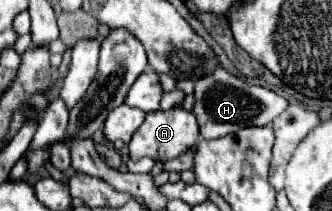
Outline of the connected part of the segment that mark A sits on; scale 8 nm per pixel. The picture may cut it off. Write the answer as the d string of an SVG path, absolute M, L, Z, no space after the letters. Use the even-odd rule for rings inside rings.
M156 110L156 112L148 112L144 124L136 130L136 134L132 136L128 148L130 148L130 158L132 160L140 160L144 156L156 160L156 162L166 162L166 160L174 160L180 154L188 152L190 148L194 148L194 144L198 142L200 132L198 132L198 124L194 120L194 116L190 116L188 110Z

